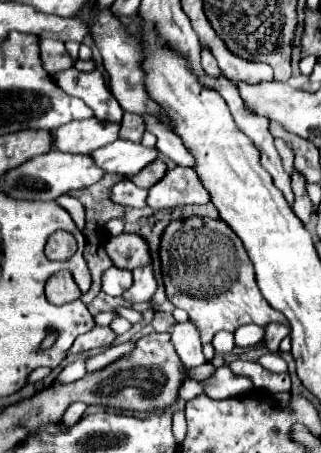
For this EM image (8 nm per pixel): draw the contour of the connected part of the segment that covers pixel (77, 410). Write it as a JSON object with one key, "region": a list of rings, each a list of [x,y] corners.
{"region":[[[76,402],[74,405],[70,405],[68,411],[66,411],[66,417],[62,419],[62,425],[64,425],[64,427],[72,427],[70,423],[72,423],[72,421],[78,421],[80,417],[84,415],[84,411],[86,411],[86,405],[82,402]]]}

